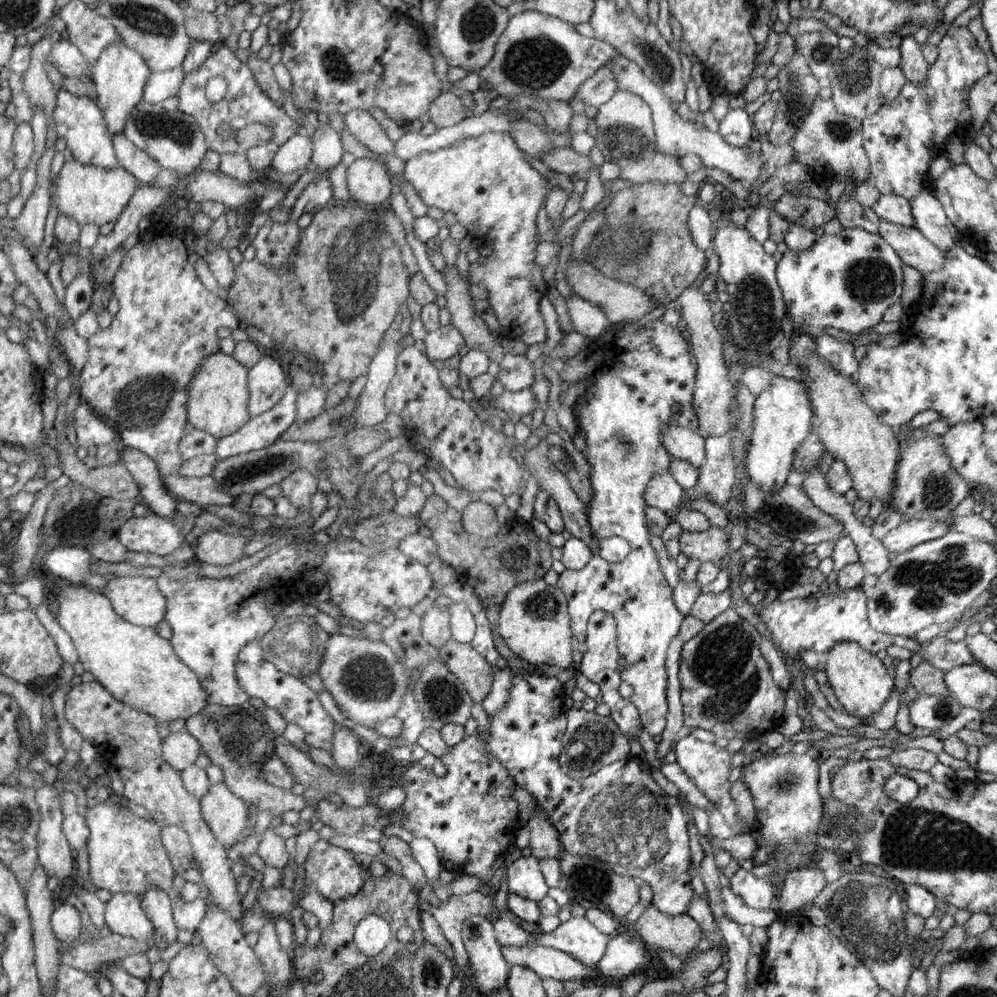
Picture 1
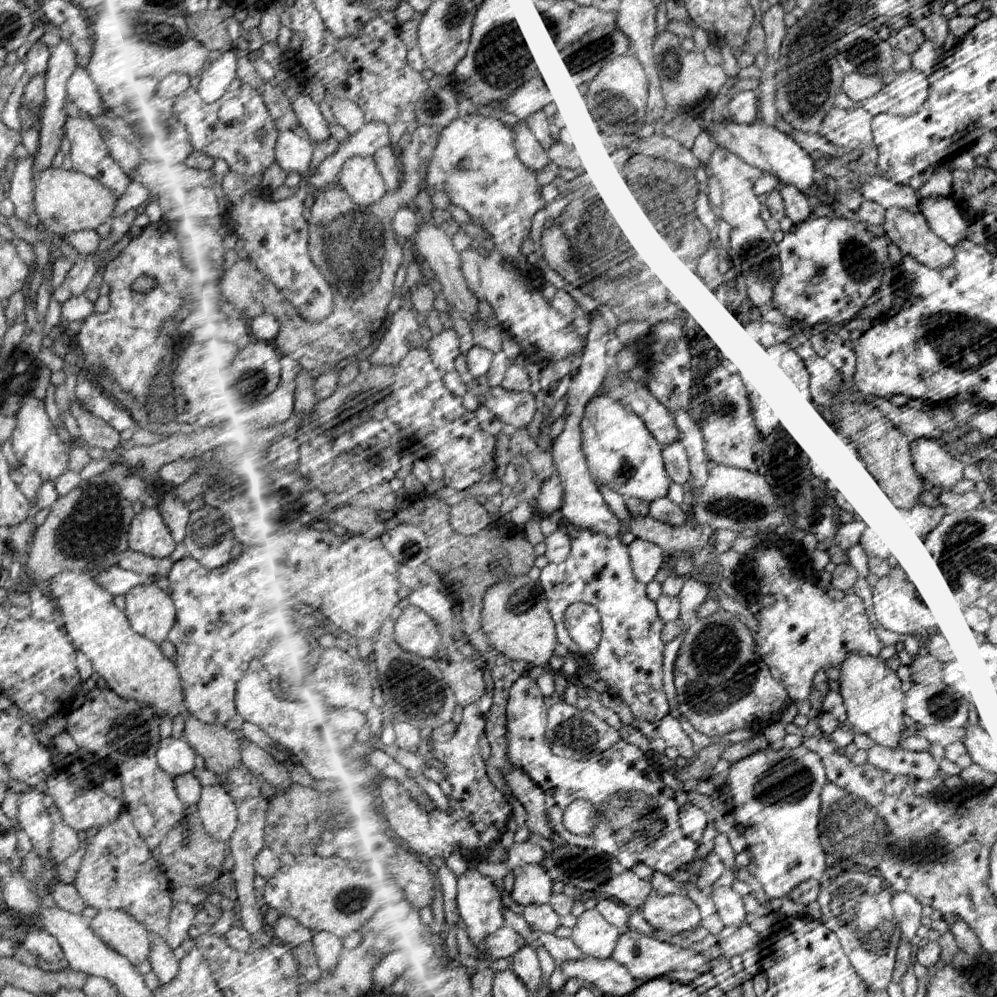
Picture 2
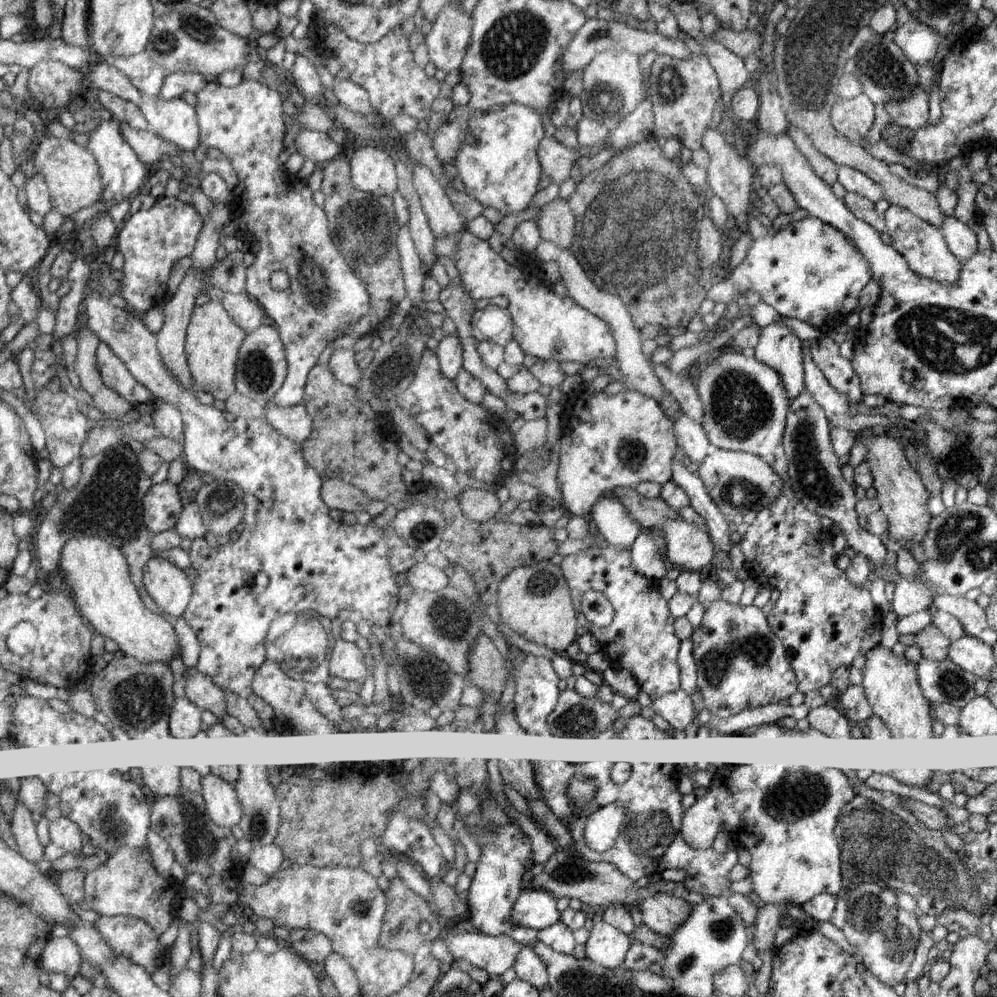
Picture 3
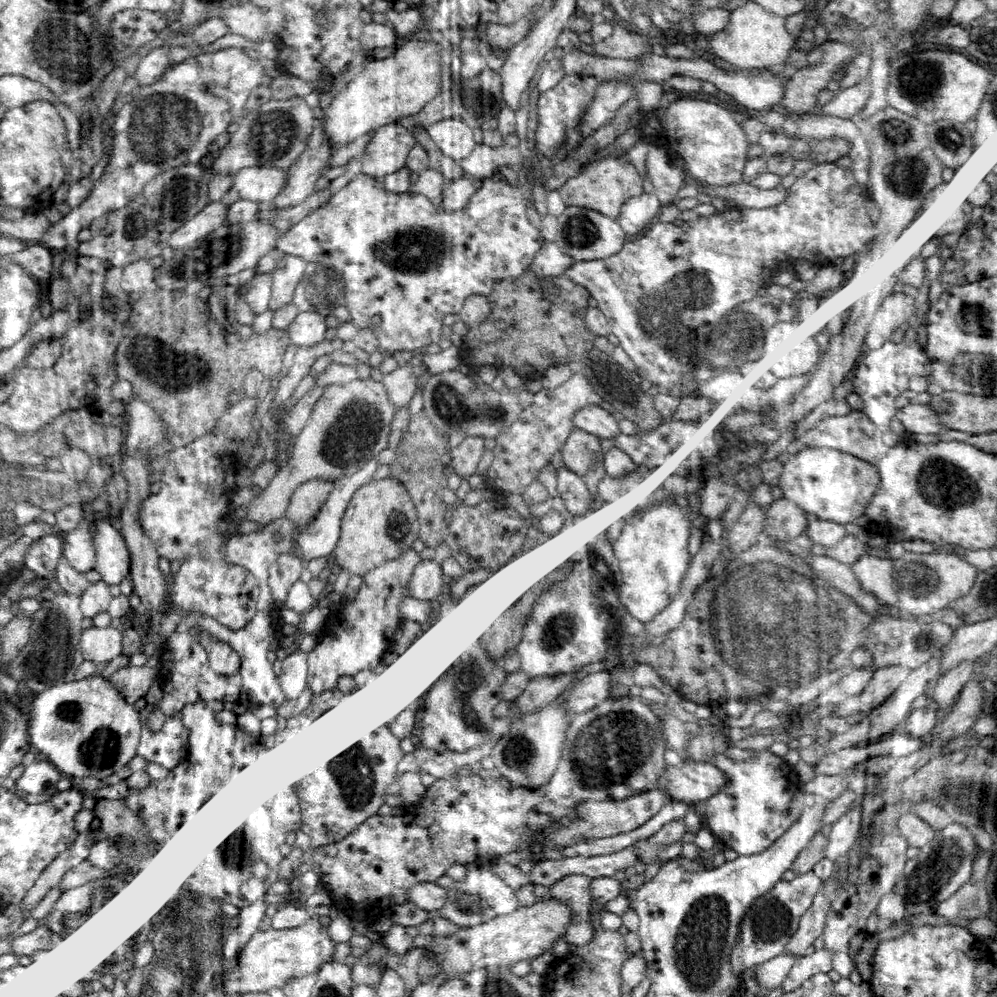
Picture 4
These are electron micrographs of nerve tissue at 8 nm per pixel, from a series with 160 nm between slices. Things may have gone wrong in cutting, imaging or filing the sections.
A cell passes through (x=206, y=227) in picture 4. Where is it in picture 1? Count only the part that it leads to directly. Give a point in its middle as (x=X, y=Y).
(x=228, y=817)

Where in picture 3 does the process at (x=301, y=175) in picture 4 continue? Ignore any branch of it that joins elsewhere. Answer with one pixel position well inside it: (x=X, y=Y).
(x=200, y=689)

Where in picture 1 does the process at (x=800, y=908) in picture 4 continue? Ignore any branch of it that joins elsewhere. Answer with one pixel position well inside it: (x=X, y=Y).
(x=914, y=248)

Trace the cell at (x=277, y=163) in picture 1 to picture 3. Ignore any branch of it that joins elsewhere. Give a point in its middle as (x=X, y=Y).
(x=313, y=146)

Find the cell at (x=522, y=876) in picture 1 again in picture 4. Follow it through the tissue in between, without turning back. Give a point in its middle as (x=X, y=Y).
(x=113, y=561)

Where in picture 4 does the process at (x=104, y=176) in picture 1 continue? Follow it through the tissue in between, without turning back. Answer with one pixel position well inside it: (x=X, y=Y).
(x=754, y=40)

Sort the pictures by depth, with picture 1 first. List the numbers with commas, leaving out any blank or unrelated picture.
1, 2, 3, 4

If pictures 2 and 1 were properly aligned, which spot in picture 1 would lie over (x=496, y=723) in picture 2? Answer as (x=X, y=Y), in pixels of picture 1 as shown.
(x=514, y=723)

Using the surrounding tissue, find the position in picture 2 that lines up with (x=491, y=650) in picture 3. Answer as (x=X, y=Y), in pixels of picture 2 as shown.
(x=479, y=663)

